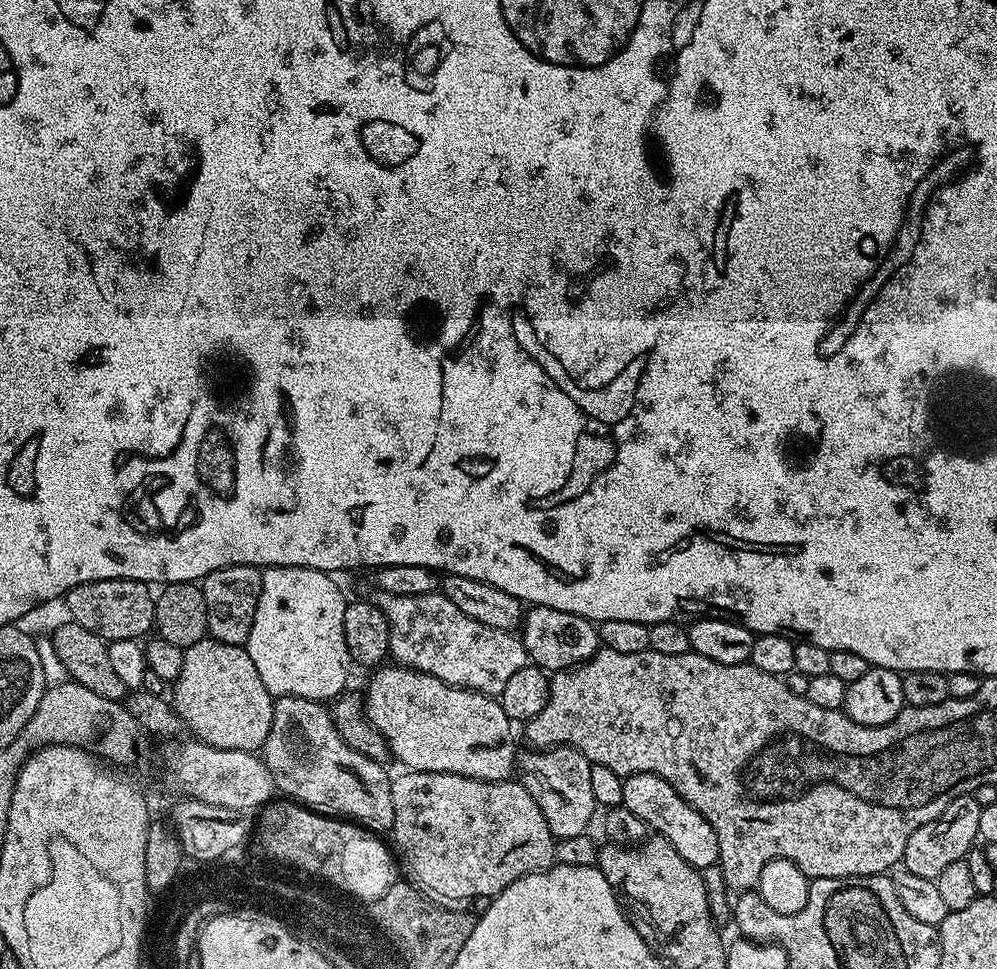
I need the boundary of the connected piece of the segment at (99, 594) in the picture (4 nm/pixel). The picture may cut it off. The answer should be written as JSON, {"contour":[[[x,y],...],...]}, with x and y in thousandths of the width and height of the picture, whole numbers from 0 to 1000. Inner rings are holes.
{"contour":[[[106,598],[80,602],[64,616],[69,639],[107,664],[138,660],[155,647],[156,625],[151,606],[141,599]]]}

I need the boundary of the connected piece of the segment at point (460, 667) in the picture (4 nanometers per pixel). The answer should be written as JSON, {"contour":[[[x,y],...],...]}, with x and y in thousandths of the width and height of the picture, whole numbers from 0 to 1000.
{"contour":[[[440,610],[418,615],[382,614],[379,622],[389,639],[389,671],[398,686],[430,693],[443,704],[494,720],[502,719],[508,703],[517,693],[531,688],[526,662],[521,655],[475,642],[475,638],[463,634],[463,630],[459,630],[459,625]]]}

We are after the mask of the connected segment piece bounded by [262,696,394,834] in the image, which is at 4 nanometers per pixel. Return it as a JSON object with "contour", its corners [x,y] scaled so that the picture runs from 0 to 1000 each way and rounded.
{"contour":[[[279,718],[275,725],[279,728],[279,737],[273,737],[271,757],[267,757],[263,773],[263,783],[267,795],[271,795],[274,810],[280,816],[282,813],[286,822],[308,831],[314,838],[354,847],[376,861],[388,860],[395,848],[395,824],[393,805],[385,798],[386,789],[363,778],[351,778],[339,762],[331,762],[331,772],[325,774],[321,768],[323,743],[319,741],[317,745],[319,753],[307,753],[307,737],[311,731],[307,729],[307,720]]]}

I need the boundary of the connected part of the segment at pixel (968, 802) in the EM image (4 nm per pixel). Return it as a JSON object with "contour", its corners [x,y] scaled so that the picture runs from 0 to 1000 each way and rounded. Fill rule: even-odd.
{"contour":[[[978,820],[962,821],[953,828],[953,832],[949,832],[949,836],[945,836],[945,840],[941,840],[941,844],[929,848],[929,852],[921,852],[921,857],[913,861],[913,869],[909,869],[906,899],[921,902],[921,906],[939,909],[941,902],[945,902],[953,890],[968,886],[981,867],[981,840],[984,833]]]}

